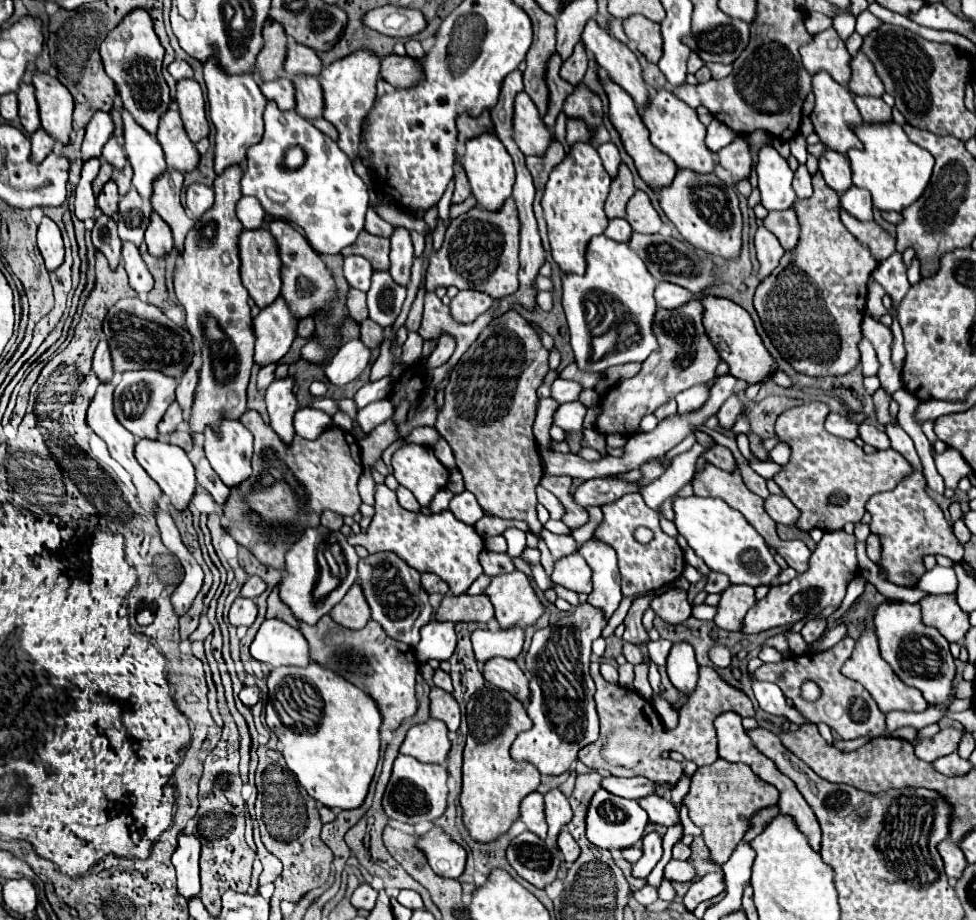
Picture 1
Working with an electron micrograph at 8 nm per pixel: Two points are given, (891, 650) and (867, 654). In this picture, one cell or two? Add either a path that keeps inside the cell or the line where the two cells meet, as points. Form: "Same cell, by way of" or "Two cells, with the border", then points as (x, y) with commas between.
Two cells, with the border (872, 626), (878, 637), (878, 650), (880, 650), (882, 658), (889, 663), (897, 677), (905, 685), (921, 691), (930, 706)

